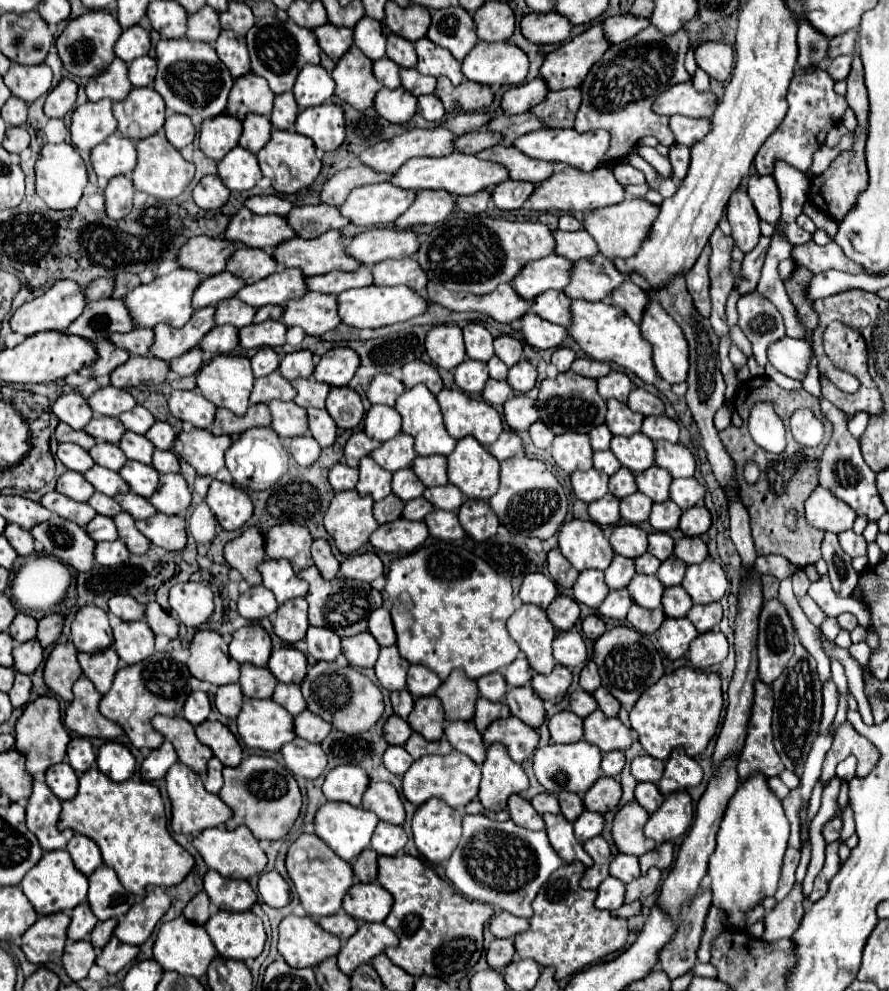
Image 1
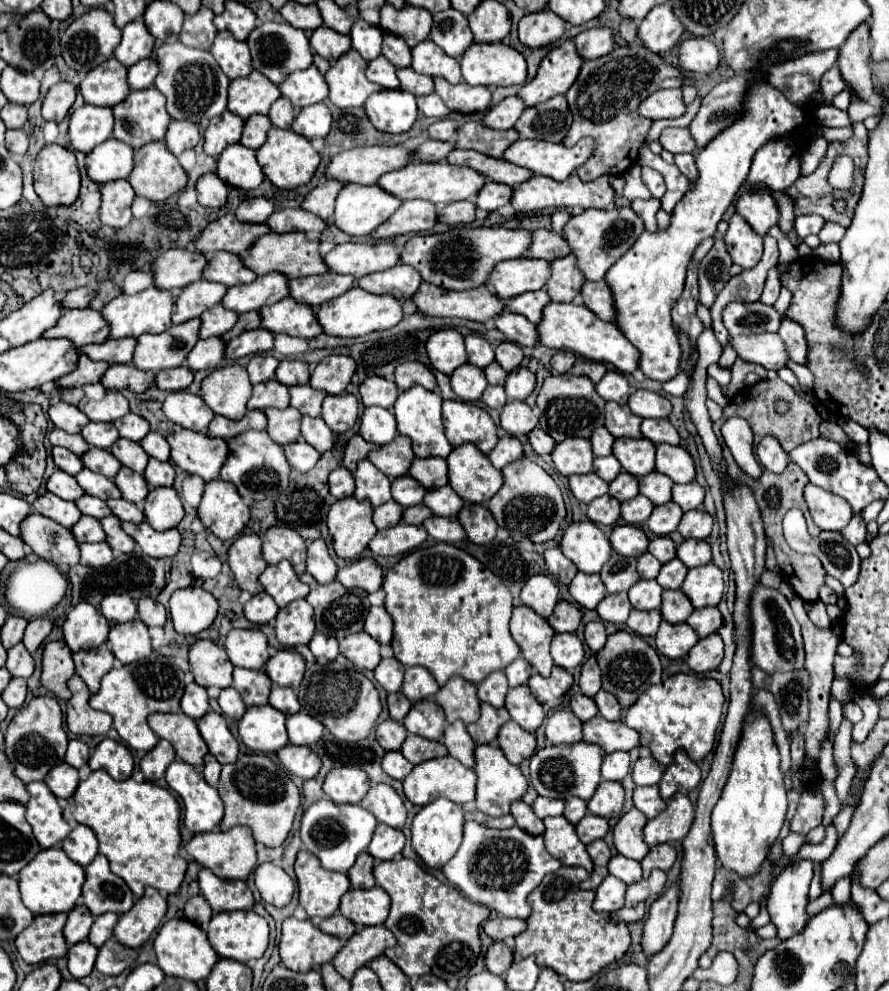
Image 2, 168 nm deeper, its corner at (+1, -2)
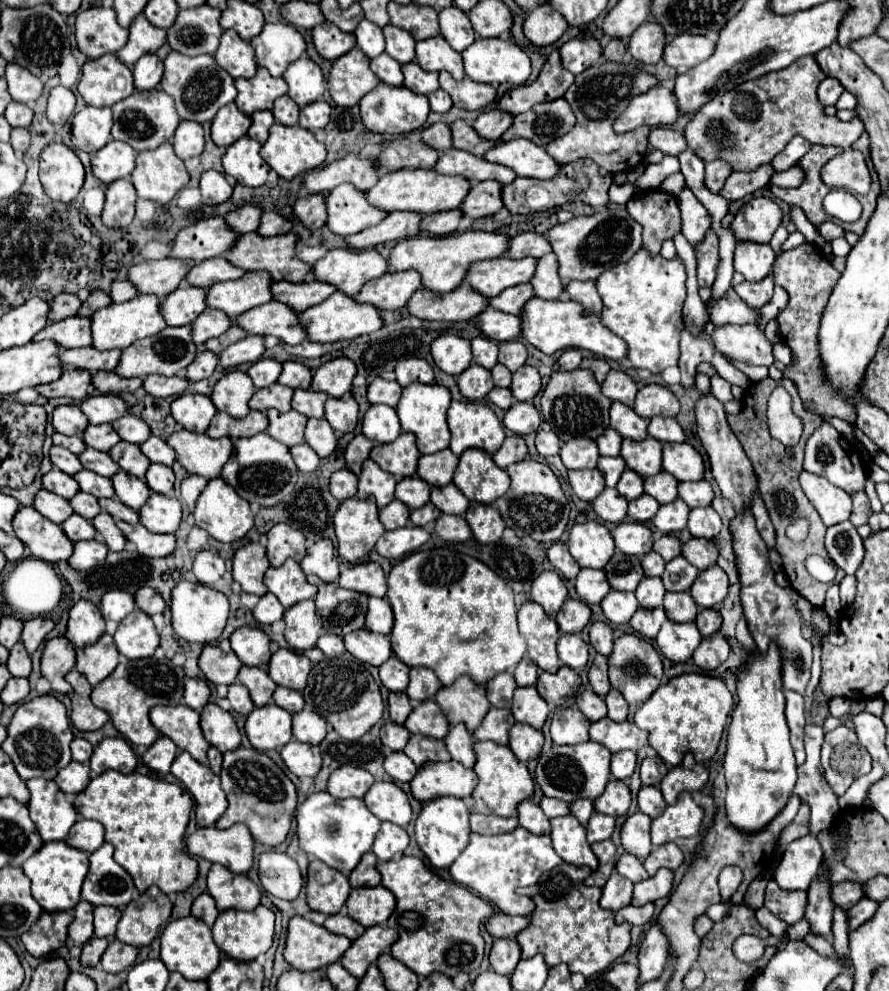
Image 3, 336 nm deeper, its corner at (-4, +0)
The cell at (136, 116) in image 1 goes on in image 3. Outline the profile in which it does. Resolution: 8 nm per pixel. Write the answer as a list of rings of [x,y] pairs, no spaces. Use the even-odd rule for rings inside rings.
[[[149,89],[149,91],[135,91],[131,97],[115,103],[113,107],[113,139],[129,143],[135,151],[155,149],[163,141],[169,141],[179,125],[179,115],[175,111],[175,105],[171,103],[169,95],[163,95],[161,89]]]

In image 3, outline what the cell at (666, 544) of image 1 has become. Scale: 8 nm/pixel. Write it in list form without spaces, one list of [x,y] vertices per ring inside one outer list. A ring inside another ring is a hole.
[[[659,535],[653,543],[653,551],[657,551],[665,561],[681,555],[681,543],[675,535]]]

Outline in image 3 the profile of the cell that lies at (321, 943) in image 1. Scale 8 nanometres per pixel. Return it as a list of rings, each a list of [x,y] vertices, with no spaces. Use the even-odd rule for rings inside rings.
[[[295,915],[287,929],[285,959],[297,971],[315,971],[339,961],[349,945],[347,937],[329,933],[325,927]]]

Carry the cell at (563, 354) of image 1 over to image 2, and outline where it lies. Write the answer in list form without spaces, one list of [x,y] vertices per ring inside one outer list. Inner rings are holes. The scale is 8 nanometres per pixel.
[[[558,351],[552,359],[550,359],[550,365],[552,365],[552,371],[554,373],[568,373],[572,369],[576,361],[576,355],[570,353],[570,351]]]

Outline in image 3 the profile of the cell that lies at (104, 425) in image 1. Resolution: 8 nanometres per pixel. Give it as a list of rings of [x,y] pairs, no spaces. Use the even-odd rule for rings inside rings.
[[[89,425],[85,429],[83,441],[87,447],[99,449],[99,451],[109,451],[113,445],[117,445],[121,441],[121,437],[115,433],[115,429],[111,425]]]

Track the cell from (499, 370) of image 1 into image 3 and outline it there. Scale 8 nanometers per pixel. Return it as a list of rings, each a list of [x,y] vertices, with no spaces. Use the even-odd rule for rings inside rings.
[[[497,363],[493,369],[493,379],[495,379],[495,385],[497,387],[509,387],[511,385],[511,371],[507,367],[503,367],[501,363]]]

